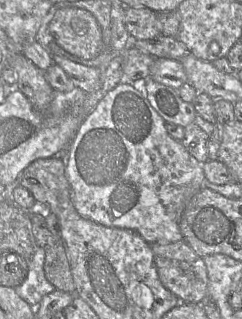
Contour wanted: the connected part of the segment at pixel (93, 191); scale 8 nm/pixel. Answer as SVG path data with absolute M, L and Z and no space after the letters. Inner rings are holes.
M127 82L118 84L115 88L97 103L93 111L85 117L78 127L74 138L70 142L66 152L66 176L72 189L72 201L78 213L88 220L107 227L125 228L138 232L149 243L173 243L183 240L180 231L180 220L190 198L203 187L205 178L203 164L196 160L181 141L172 138L166 129L166 122L152 108L146 92L142 93Z

